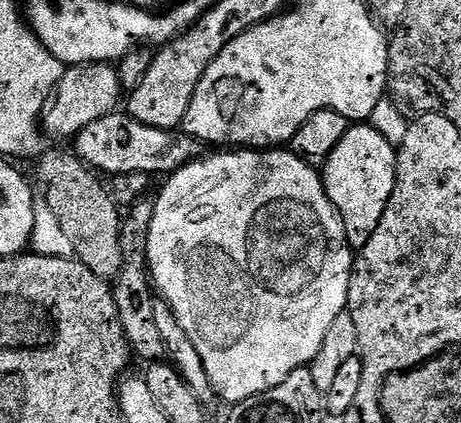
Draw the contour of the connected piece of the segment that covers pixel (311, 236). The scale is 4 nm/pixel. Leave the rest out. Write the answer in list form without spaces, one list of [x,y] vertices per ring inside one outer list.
[[[237,148],[232,152],[213,152],[208,156],[202,156],[195,162],[189,162],[181,170],[175,170],[172,174],[164,179],[165,187],[161,190],[161,195],[156,195],[153,207],[155,208],[155,216],[151,220],[151,236],[147,244],[147,252],[149,253],[149,272],[151,282],[154,287],[165,297],[164,305],[171,312],[175,312],[175,316],[179,320],[179,324],[183,324],[183,332],[187,332],[187,336],[191,336],[195,349],[199,351],[199,356],[203,358],[203,368],[207,368],[207,376],[213,385],[213,393],[218,399],[222,398],[225,402],[237,402],[243,404],[249,398],[257,398],[263,392],[267,392],[271,388],[275,388],[279,384],[283,384],[283,380],[287,380],[287,376],[291,376],[291,372],[308,367],[313,357],[319,352],[319,348],[323,348],[323,336],[327,336],[327,328],[331,328],[331,323],[335,321],[335,316],[346,313],[349,304],[349,281],[353,275],[353,259],[355,251],[345,239],[345,229],[341,223],[341,218],[337,215],[337,210],[331,204],[331,200],[325,191],[325,184],[322,175],[318,173],[314,167],[309,166],[303,160],[299,160],[299,156],[295,156],[285,148]]]

